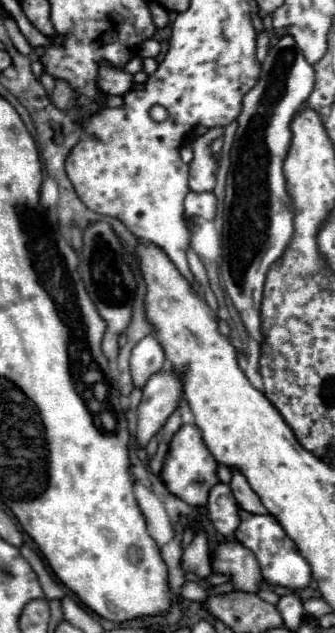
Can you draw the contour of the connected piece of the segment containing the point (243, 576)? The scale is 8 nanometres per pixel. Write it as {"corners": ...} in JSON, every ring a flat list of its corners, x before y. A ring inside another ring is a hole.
{"corners":[[236,540,221,543,212,553,211,565,215,573,231,575,231,581,237,591,251,591,255,593,261,583,261,571,257,559,247,547,243,547]]}

